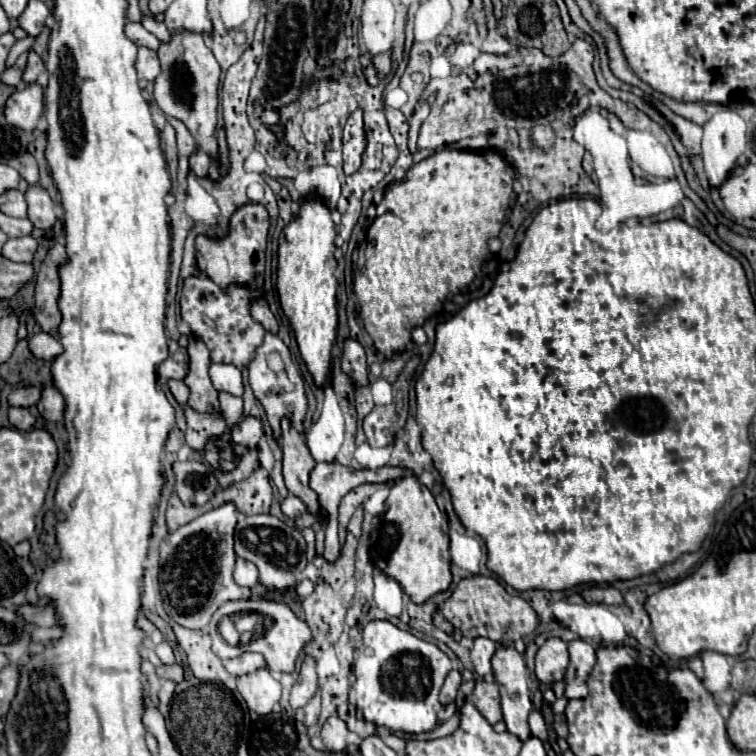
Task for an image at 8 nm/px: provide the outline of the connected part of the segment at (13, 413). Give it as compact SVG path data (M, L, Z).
M10 408L8 418L10 418L10 424L18 430L30 430L34 426L34 416L30 414L28 408Z

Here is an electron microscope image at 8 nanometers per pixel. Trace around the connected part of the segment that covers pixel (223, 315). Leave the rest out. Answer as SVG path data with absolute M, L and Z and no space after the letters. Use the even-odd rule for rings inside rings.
M194 274L184 278L184 288L180 296L180 316L190 326L192 334L208 346L212 362L236 364L242 370L248 368L256 348L262 344L266 334L262 324L252 320L250 316L250 304L262 296L264 290L240 284L230 284L226 288L220 288L206 274Z

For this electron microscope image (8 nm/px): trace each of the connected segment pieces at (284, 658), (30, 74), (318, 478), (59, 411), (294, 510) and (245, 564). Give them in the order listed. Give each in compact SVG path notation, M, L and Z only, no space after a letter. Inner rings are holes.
M256 598L256 600L236 600L236 602L228 602L228 604L224 604L224 606L218 608L218 612L214 614L214 618L212 618L212 622L210 622L212 650L214 650L214 654L220 656L220 658L232 658L232 654L228 654L228 652L224 654L224 652L222 652L222 638L218 636L216 626L218 626L218 620L220 620L222 616L228 616L228 614L234 614L234 612L260 612L260 614L264 614L264 616L268 616L268 618L274 620L274 626L272 626L272 628L266 628L266 632L264 632L260 644L258 644L258 646L252 646L252 650L254 650L254 652L260 652L260 654L266 658L268 670L272 670L272 672L292 672L292 670L294 670L296 656L300 654L300 650L304 648L304 644L306 644L308 640L312 640L312 632L310 632L308 624L306 624L304 620L296 618L294 612L292 612L286 604L282 604L282 602L260 600L260 598Z
M30 50L30 52L28 52L28 64L26 64L26 70L24 70L22 80L24 80L26 84L32 84L32 82L36 82L38 74L40 74L42 70L44 70L42 58L40 58L34 50Z
M332 462L332 464L316 464L314 470L310 472L310 488L318 494L318 502L322 506L322 510L328 514L328 530L326 530L326 546L324 546L324 558L326 560L336 560L336 556L340 554L340 542L338 542L338 504L342 500L342 496L346 492L350 492L352 488L364 484L364 482L390 482L390 480L396 480L404 474L412 474L410 470L406 468L400 468L400 466L384 466L384 468L378 468L378 470L352 470L348 466L342 466L338 462Z
M44 386L42 388L42 398L38 404L40 414L50 420L50 422L60 422L64 418L64 398L54 386Z
M288 496L288 498L282 500L282 512L290 520L294 520L296 516L300 516L300 514L306 512L306 504L300 498L296 498L296 496Z
M236 560L236 570L234 570L234 582L238 586L248 586L252 588L258 582L258 568L248 562L248 560Z

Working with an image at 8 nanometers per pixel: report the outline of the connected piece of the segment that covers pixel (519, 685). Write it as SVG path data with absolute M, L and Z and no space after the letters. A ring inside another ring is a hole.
M514 648L496 650L496 654L492 656L492 668L494 678L500 686L506 730L520 740L528 740L528 714L532 710L528 681L533 674L529 671L524 656Z

